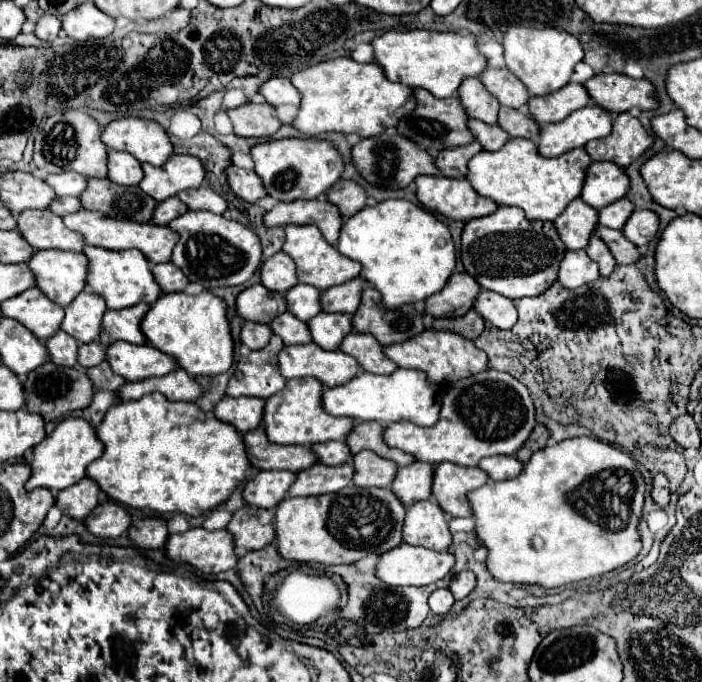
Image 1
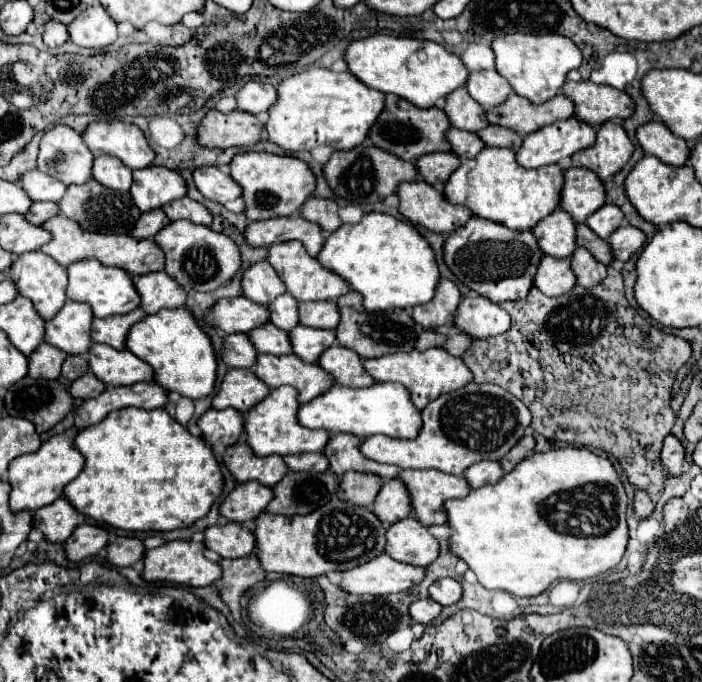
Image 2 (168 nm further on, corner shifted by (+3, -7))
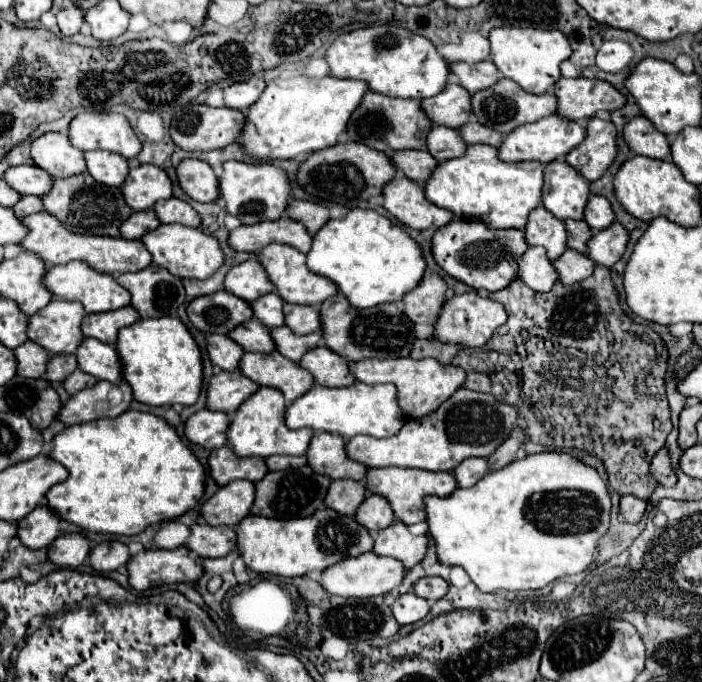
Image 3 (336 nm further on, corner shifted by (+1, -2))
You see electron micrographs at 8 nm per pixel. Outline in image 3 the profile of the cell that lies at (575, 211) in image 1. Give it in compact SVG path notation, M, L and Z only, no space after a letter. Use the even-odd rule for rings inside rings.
M537 207L529 215L529 221L525 227L525 239L527 239L527 245L545 247L549 259L555 261L567 249L565 221L555 219L555 215L545 211L545 207Z

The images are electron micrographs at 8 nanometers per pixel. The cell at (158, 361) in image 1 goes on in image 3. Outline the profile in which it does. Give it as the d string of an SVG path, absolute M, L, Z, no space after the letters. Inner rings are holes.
M83 339L77 349L77 363L81 371L97 379L123 381L123 367L113 345L99 343L97 339Z

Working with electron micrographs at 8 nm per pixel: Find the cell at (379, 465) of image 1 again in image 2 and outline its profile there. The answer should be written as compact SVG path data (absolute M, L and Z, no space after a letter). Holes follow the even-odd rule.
M347 472L341 478L337 498L343 502L351 502L355 506L371 506L379 488L381 488L379 476L369 476L369 474L361 474L361 472Z

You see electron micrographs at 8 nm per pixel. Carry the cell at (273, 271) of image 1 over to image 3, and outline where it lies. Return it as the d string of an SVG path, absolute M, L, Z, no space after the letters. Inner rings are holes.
M253 259L235 265L227 273L225 289L245 301L255 301L261 295L275 291L275 287L271 287L271 281L267 279L267 273L263 271L261 263L253 261Z

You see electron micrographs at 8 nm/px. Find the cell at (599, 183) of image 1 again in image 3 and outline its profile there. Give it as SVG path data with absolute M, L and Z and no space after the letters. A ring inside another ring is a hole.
M565 161L545 165L543 207L559 219L583 219L585 205L591 197L589 183Z

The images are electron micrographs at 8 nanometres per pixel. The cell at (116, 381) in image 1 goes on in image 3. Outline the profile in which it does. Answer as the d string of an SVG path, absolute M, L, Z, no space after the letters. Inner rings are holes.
M77 369L73 375L69 375L69 377L65 379L63 387L65 387L65 391L67 391L69 395L75 395L75 393L79 393L79 391L85 389L85 387L93 387L95 383L97 383L97 379L95 379L93 375L87 375L87 373L83 373L81 369Z

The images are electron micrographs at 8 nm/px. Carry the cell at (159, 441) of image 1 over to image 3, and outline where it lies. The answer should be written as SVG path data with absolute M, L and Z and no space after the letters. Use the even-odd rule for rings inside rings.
M125 411L113 419L107 417L91 423L71 425L55 435L53 443L55 447L49 455L67 467L69 477L67 481L57 483L47 491L47 505L53 507L59 517L87 531L137 535L149 525L185 515L205 495L205 467L189 449L189 445L181 441L175 427L153 413Z

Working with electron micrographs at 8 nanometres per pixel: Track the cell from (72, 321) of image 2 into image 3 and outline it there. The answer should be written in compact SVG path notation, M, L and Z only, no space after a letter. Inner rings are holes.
M53 299L47 307L29 317L27 335L51 355L75 353L83 341L83 333L79 331L83 315L81 303Z

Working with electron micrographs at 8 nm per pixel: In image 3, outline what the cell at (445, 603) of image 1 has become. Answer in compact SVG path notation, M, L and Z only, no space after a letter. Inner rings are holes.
M405 593L397 597L397 601L393 603L393 615L401 625L409 625L425 619L429 609L431 609L431 603L425 599L419 599L415 593Z

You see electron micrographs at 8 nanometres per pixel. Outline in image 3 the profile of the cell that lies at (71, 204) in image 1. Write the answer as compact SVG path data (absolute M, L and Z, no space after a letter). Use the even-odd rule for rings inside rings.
M21 197L21 201L13 207L15 215L17 217L25 217L25 215L33 215L33 213L39 213L43 211L43 205L41 205L41 197Z

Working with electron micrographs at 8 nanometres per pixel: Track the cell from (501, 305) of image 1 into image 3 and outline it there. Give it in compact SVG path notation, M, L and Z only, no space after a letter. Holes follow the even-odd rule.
M469 291L469 293L461 293L461 295L453 295L445 301L443 311L435 323L435 333L433 337L437 337L443 343L459 343L459 345L467 345L467 347L481 347L485 345L493 331L503 325L507 321L507 311L501 303L489 299L489 297L481 297L477 291Z

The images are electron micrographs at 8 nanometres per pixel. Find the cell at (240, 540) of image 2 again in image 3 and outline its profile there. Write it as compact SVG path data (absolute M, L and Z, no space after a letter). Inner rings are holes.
M195 523L185 545L201 557L227 557L237 547L235 527L211 527L207 523Z

